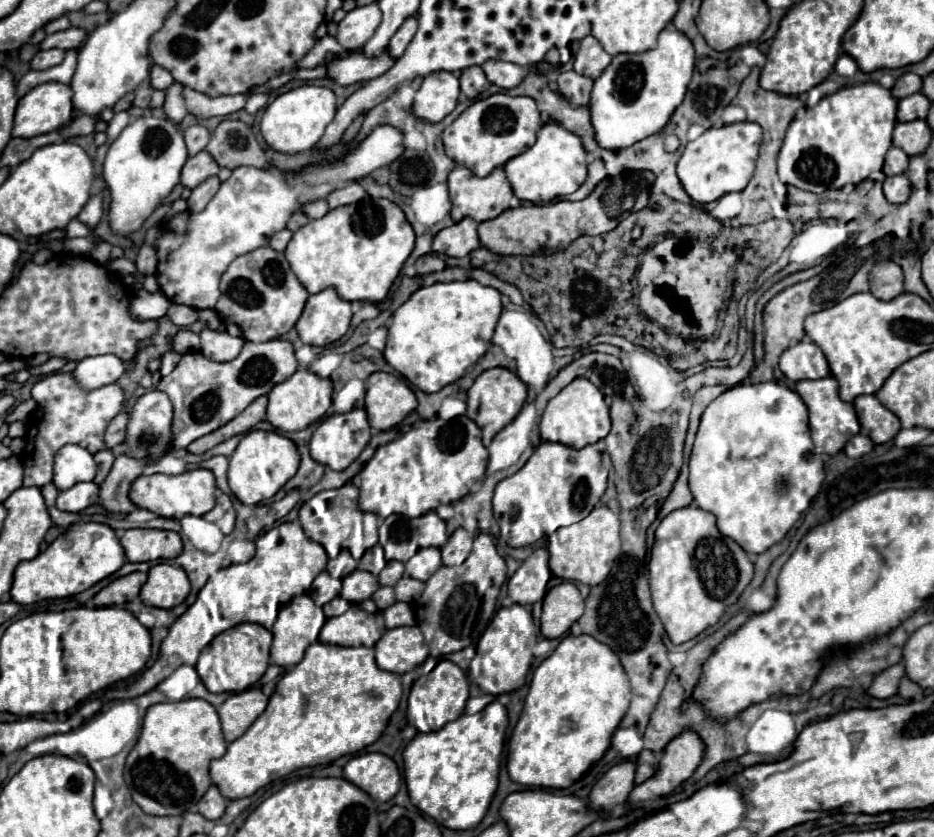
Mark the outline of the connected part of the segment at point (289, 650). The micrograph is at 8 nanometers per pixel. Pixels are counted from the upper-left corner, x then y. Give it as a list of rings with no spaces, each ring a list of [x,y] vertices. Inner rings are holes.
[[[300,595],[294,597],[280,613],[278,619],[272,627],[272,651],[270,651],[270,663],[280,665],[280,667],[294,667],[296,663],[302,661],[304,651],[308,645],[312,645],[314,641],[318,641],[318,633],[322,629],[322,625],[326,623],[326,617],[322,613],[322,607],[314,605],[314,601],[308,595]]]

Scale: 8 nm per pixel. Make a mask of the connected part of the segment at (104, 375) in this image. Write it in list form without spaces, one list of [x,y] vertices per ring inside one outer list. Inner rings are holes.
[[[116,355],[86,357],[72,373],[84,389],[96,389],[108,383],[116,383],[124,373],[124,361]]]

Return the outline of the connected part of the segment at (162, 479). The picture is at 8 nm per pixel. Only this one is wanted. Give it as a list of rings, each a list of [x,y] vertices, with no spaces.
[[[192,469],[182,475],[140,475],[132,487],[130,487],[130,501],[140,507],[148,509],[160,517],[168,519],[182,519],[184,515],[204,515],[208,513],[216,503],[214,503],[214,493],[216,493],[216,483],[214,475],[208,469]]]

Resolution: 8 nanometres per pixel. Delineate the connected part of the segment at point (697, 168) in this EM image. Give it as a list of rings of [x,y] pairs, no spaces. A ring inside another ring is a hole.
[[[732,123],[722,127],[710,127],[696,141],[690,141],[678,161],[678,177],[686,189],[686,193],[696,203],[710,203],[718,197],[742,191],[752,173],[758,159],[758,147],[762,141],[762,127],[758,123]]]

